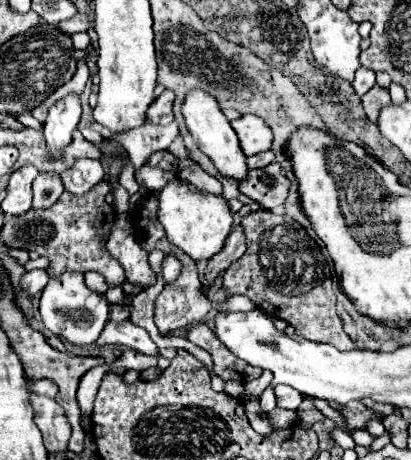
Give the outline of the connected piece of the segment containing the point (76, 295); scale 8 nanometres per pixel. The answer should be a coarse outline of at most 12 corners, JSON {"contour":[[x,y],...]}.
{"contour":[[81,272],[49,278],[39,300],[43,326],[89,346],[109,304]]}

